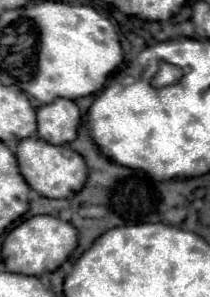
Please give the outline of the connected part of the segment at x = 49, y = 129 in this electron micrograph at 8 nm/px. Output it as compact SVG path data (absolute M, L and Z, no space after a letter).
M54 100L36 110L38 136L50 144L68 144L78 134L80 110L72 100Z

